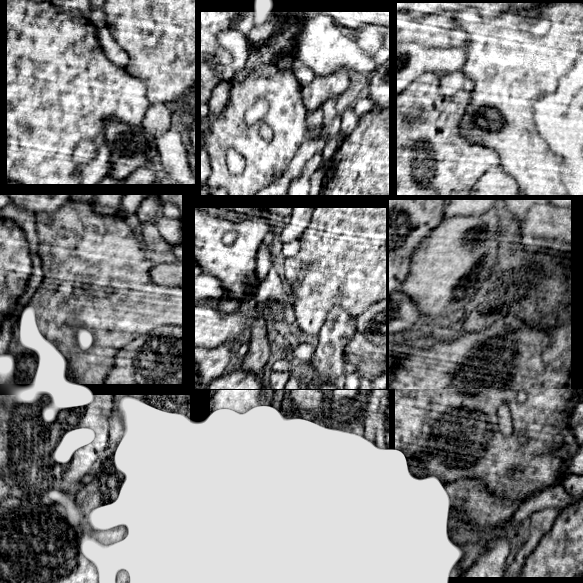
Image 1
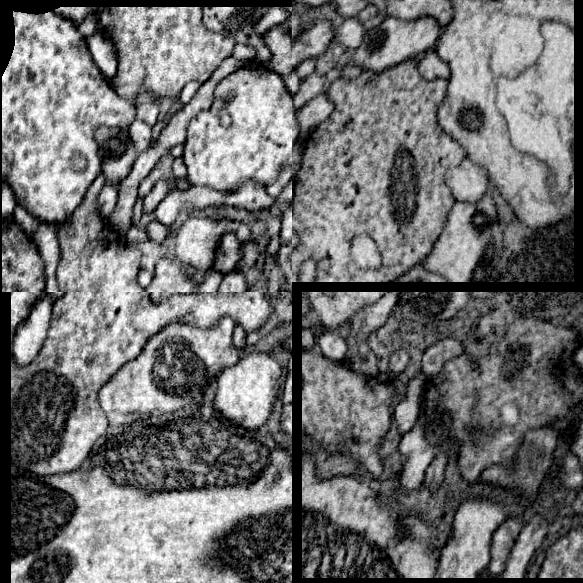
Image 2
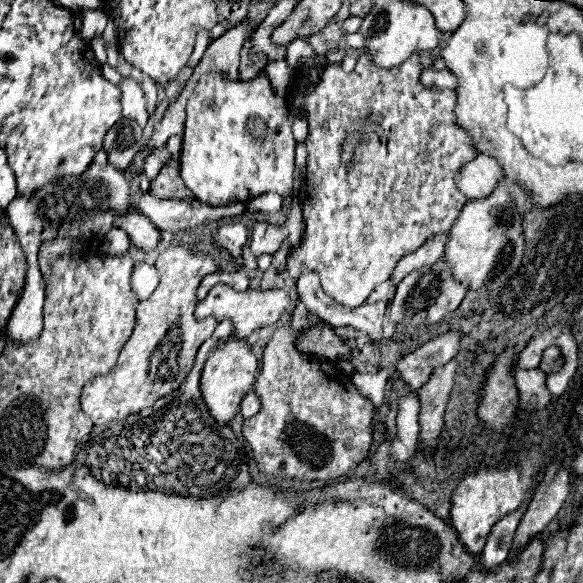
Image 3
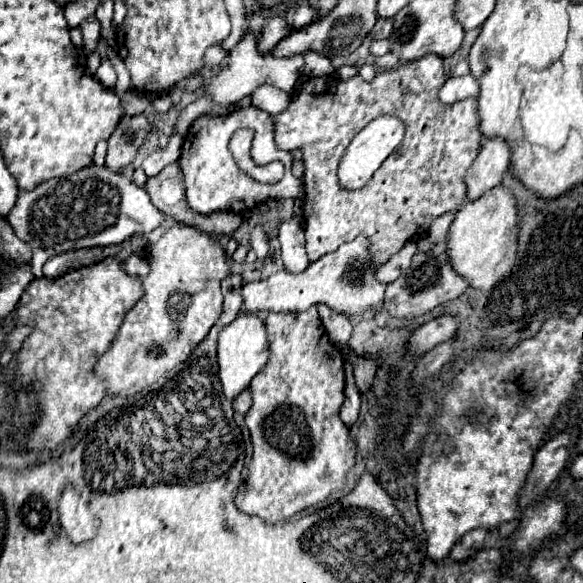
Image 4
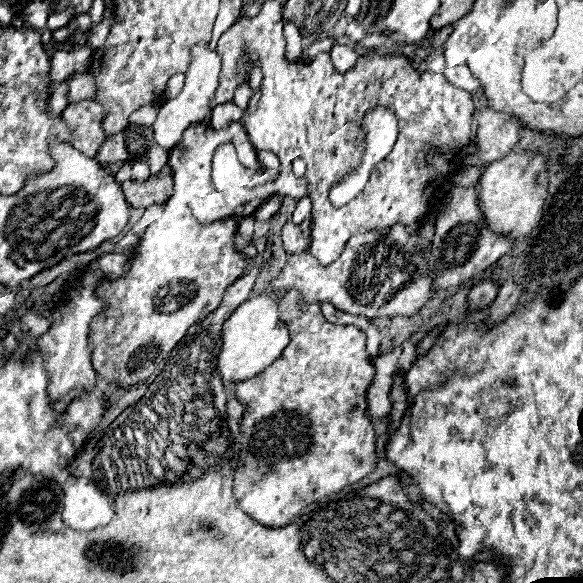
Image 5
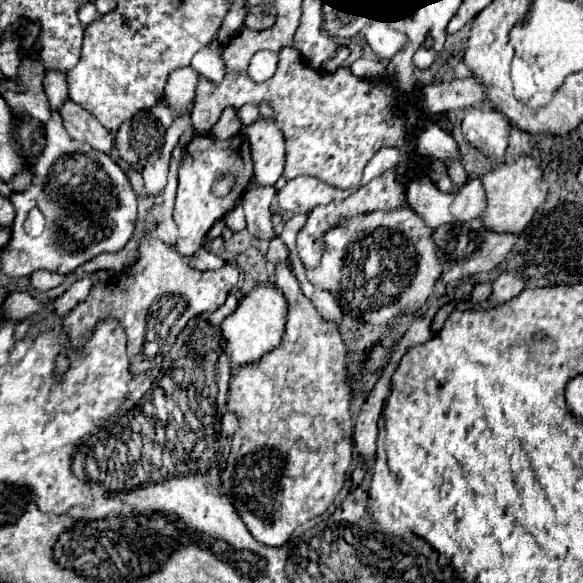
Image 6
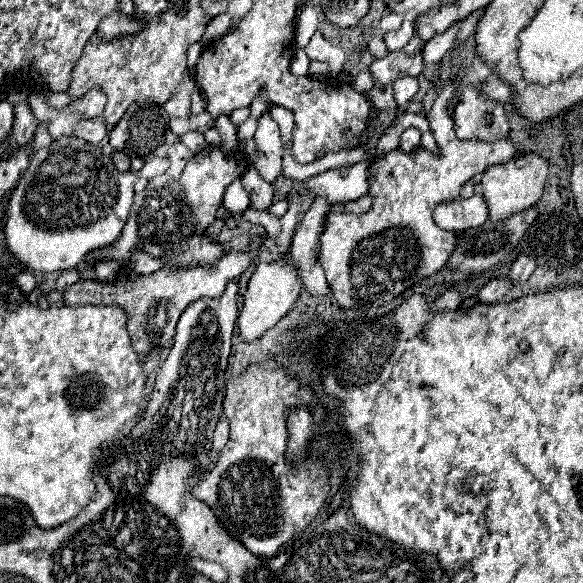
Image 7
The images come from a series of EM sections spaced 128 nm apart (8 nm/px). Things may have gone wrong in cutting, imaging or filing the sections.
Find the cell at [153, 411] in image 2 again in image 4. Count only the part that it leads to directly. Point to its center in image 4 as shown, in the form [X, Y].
[185, 294]

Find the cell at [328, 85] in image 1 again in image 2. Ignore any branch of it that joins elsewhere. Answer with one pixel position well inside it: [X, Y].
[313, 43]

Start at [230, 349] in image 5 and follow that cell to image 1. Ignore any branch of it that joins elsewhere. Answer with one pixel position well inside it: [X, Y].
[245, 397]

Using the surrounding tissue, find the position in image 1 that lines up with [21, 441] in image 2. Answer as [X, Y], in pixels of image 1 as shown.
[26, 459]

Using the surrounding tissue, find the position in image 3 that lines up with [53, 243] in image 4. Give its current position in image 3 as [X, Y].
[45, 243]

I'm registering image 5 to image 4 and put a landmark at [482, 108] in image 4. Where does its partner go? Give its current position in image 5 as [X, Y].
[480, 94]

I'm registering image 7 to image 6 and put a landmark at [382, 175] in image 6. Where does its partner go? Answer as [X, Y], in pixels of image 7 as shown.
[381, 181]

